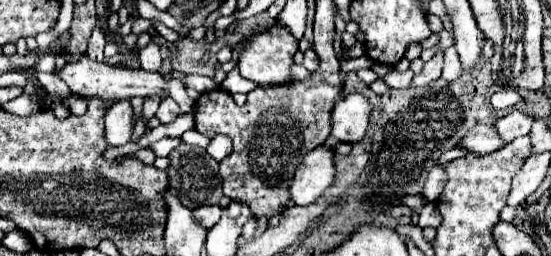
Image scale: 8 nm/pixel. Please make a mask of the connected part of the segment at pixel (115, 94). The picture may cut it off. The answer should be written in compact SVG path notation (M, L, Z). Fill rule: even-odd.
M83 55L77 63L69 63L63 67L63 71L59 73L61 79L67 83L67 87L71 89L71 95L79 95L85 99L91 97L99 97L103 103L119 103L123 99L131 99L131 97L149 97L149 95L161 95L163 89L169 89L169 95L177 101L179 109L183 113L191 113L193 111L193 101L189 99L189 95L185 93L185 87L181 85L181 81L171 79L165 81L159 73L149 73L149 71L131 71L131 69L121 69L121 67L113 67L113 65L105 65L105 63L97 63L91 61L87 55Z

